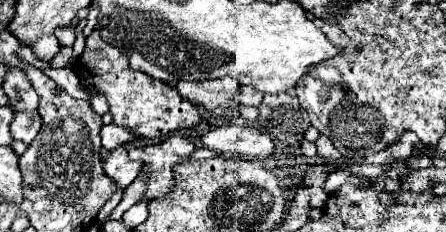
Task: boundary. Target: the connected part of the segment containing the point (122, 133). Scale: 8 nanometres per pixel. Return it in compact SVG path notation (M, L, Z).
M116 123L102 125L102 133L100 135L102 135L102 147L108 149L108 151L112 151L118 145L124 145L124 143L134 139L134 135L126 127L118 127Z

